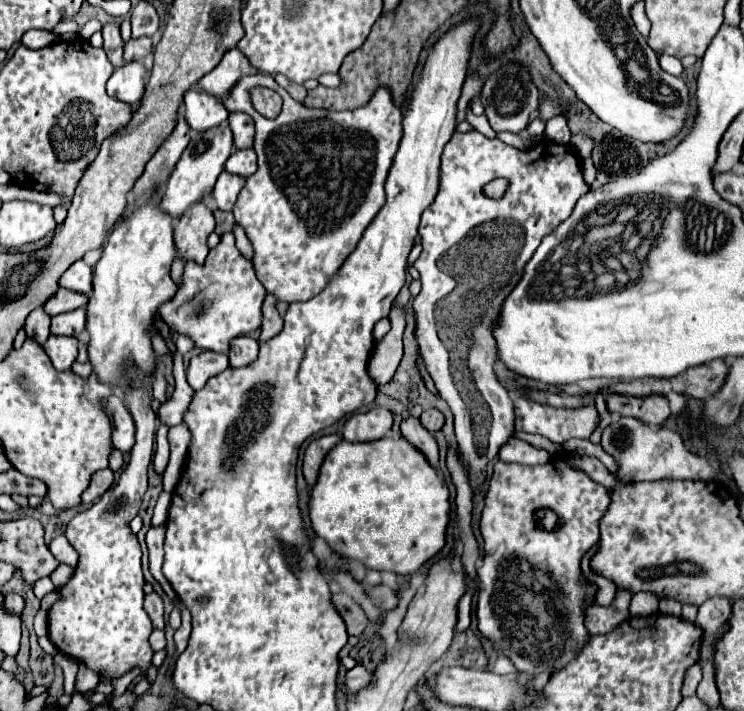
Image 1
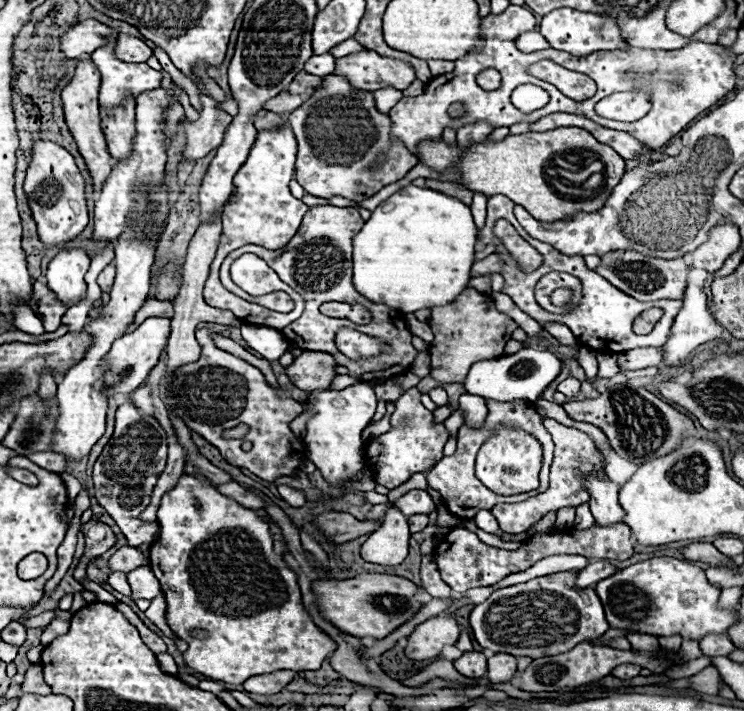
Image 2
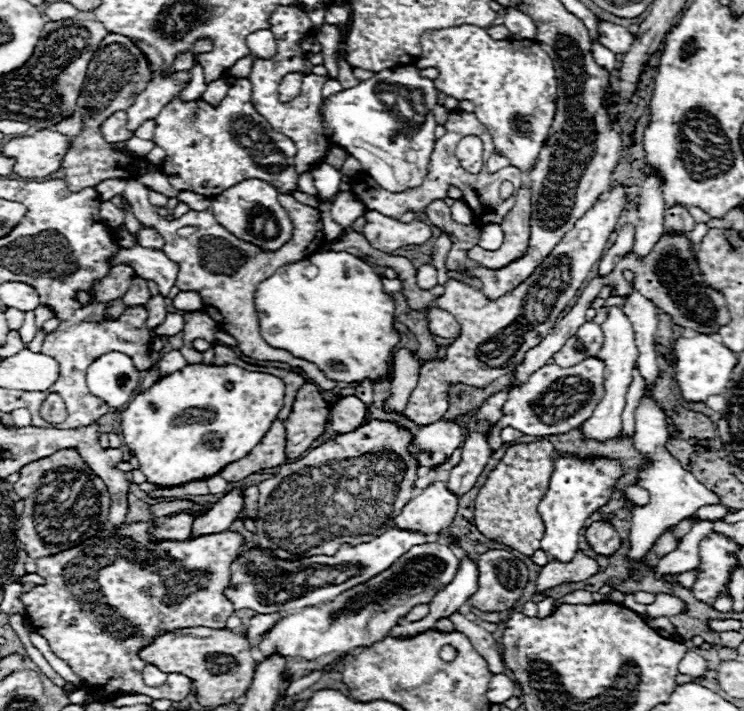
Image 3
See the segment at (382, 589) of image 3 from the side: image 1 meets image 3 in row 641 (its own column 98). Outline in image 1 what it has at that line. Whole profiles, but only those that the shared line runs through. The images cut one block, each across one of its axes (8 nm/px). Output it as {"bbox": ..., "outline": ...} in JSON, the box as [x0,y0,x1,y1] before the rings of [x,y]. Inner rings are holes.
{"bbox":[86,200,178,394],"outline":[[[144,200],[138,206],[140,208],[136,208],[136,212],[130,218],[126,218],[122,224],[118,224],[114,228],[114,232],[110,234],[110,238],[106,240],[102,258],[94,266],[92,296],[86,306],[86,314],[88,314],[86,330],[90,334],[88,362],[92,364],[92,372],[98,376],[100,382],[104,382],[112,388],[118,388],[124,394],[130,392],[132,384],[134,384],[134,378],[126,372],[128,364],[132,364],[132,368],[144,372],[152,380],[152,374],[154,374],[156,362],[158,362],[158,354],[152,348],[152,338],[154,338],[154,334],[158,334],[158,328],[156,328],[156,318],[160,318],[158,310],[178,290],[176,282],[170,276],[170,266],[176,258],[176,248],[174,248],[174,240],[172,240],[174,220],[170,216],[166,216],[164,212],[160,212],[156,202],[152,202],[152,200]]]}

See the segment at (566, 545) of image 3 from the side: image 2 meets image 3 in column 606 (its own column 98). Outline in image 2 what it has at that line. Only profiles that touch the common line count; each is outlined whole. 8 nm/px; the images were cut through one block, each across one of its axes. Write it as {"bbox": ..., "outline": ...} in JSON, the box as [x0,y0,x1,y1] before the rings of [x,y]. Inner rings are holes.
{"bbox":[92,402,168,546],"outline":[[[130,402],[118,406],[114,436],[110,438],[110,444],[96,460],[92,480],[98,504],[116,520],[116,524],[128,538],[128,546],[140,546],[152,542],[156,536],[158,524],[142,522],[138,516],[146,510],[146,506],[152,500],[150,496],[158,476],[166,468],[166,458],[168,458],[168,440],[162,426],[150,416],[140,416],[136,406]]]}

